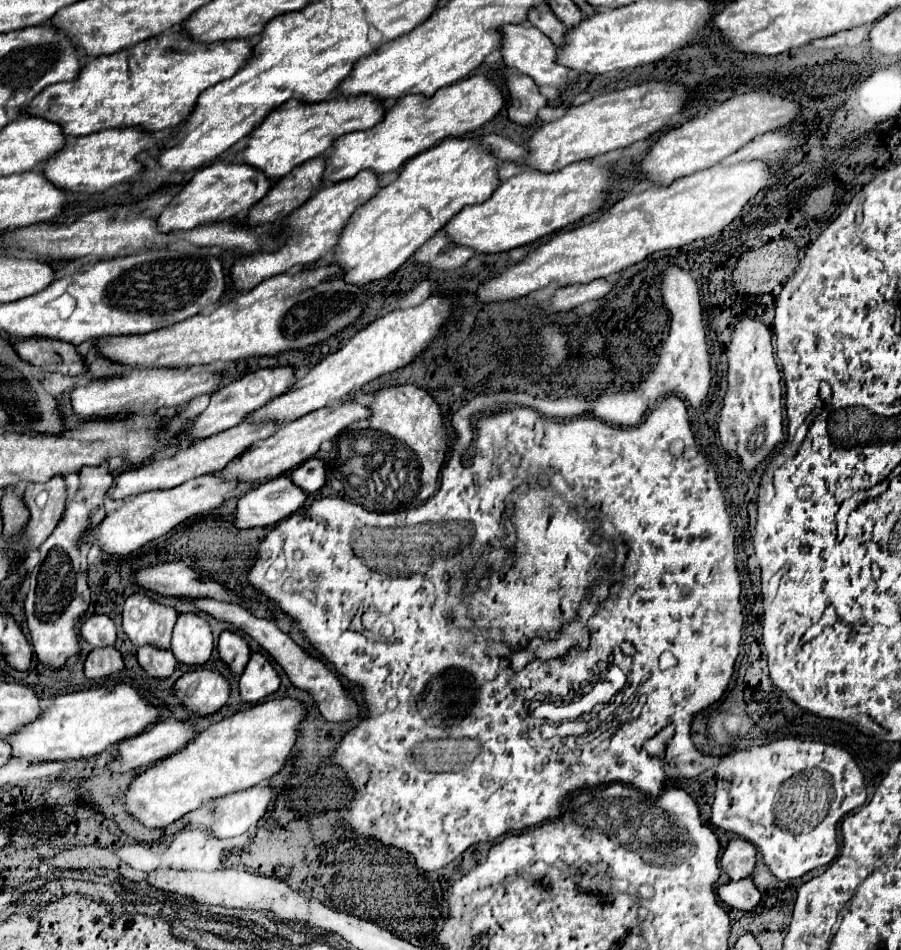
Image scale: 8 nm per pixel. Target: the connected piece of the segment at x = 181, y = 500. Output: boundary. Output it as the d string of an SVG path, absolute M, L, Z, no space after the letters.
M214 472L214 474L204 474L194 480L188 480L176 488L132 496L118 510L110 512L104 518L104 522L96 528L96 532L92 532L90 540L94 544L100 544L102 550L108 554L122 554L122 556L130 554L132 550L138 550L146 542L164 536L186 518L192 518L192 516L198 516L198 514L204 514L222 506L226 498L238 488L242 488L242 482L226 480L218 472Z

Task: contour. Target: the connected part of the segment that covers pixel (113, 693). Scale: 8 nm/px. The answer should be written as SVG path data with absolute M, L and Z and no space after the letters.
M112 682L54 698L54 702L44 708L40 720L22 728L16 736L10 736L8 742L12 744L12 756L22 756L32 764L70 760L94 756L130 736L138 736L156 724L158 718L158 708L146 702L130 682Z

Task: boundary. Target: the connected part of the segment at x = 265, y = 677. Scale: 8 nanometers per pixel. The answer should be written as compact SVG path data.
M252 652L242 676L240 676L240 694L244 702L256 704L262 698L276 692L280 686L280 676L276 668L268 662L262 652Z

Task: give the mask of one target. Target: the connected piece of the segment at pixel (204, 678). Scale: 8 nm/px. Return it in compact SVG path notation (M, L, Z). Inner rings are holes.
M194 666L176 682L178 700L200 716L216 712L230 696L230 684L216 668Z

